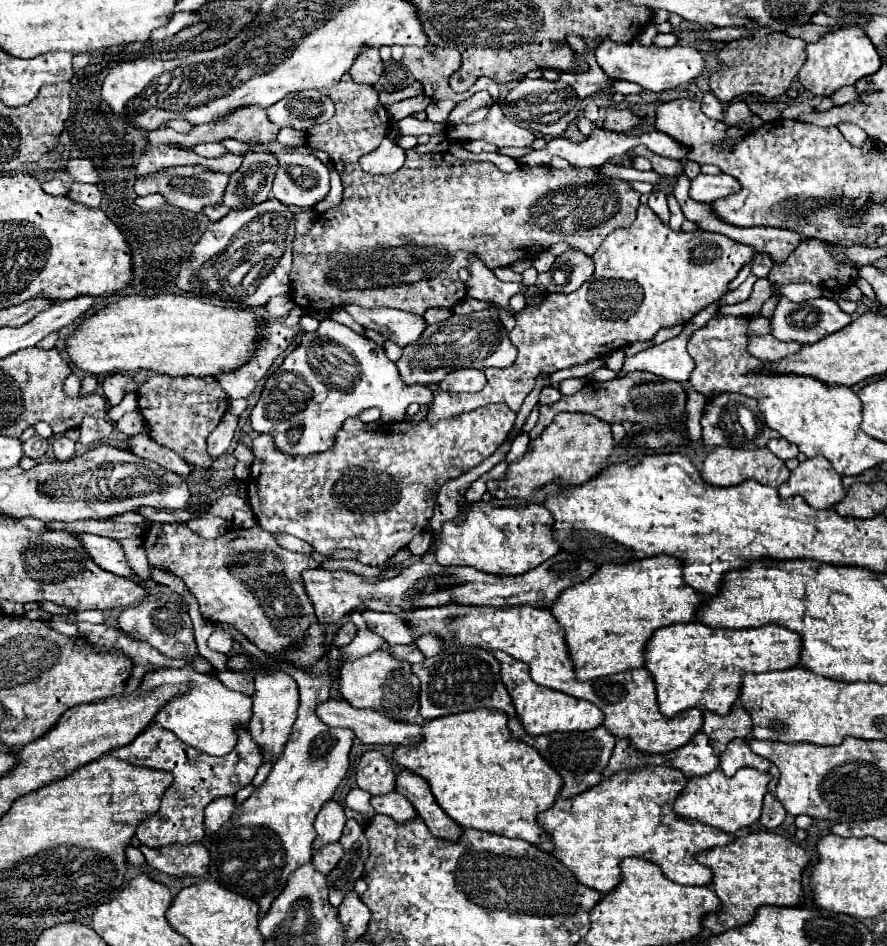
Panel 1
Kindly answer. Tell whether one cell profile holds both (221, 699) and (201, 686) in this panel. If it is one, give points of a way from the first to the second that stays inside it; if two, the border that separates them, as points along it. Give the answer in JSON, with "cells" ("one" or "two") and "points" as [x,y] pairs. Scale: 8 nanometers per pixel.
{"cells":"one","points":[[214,695]]}

